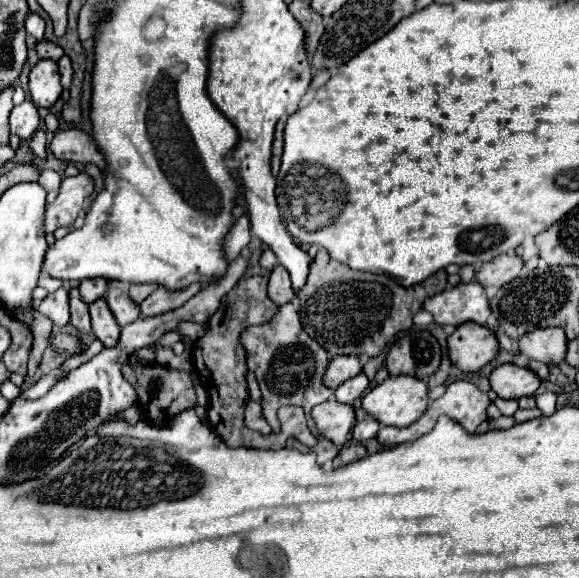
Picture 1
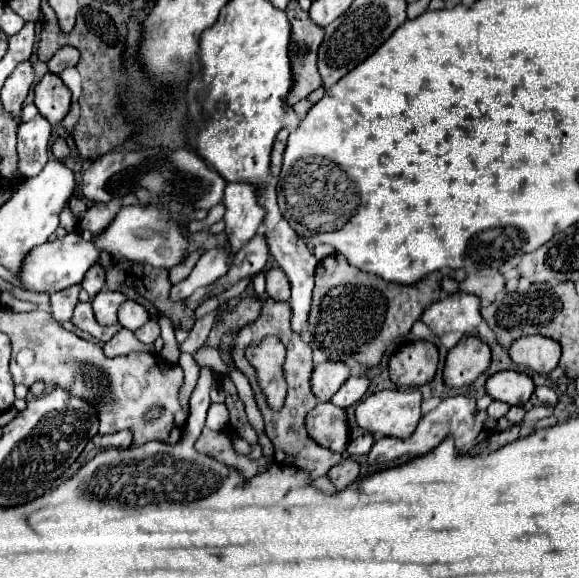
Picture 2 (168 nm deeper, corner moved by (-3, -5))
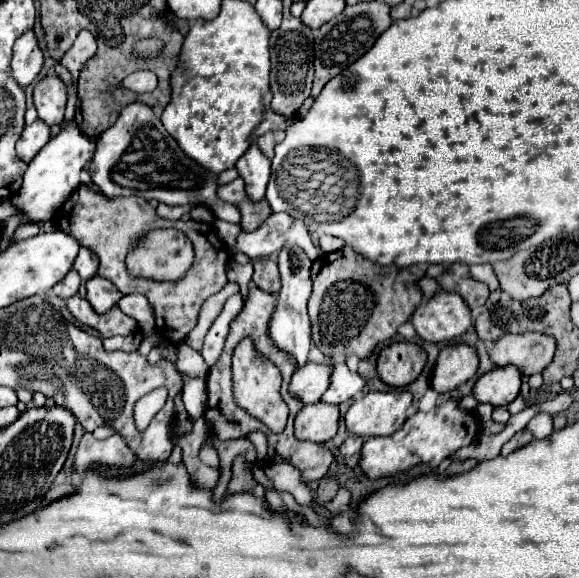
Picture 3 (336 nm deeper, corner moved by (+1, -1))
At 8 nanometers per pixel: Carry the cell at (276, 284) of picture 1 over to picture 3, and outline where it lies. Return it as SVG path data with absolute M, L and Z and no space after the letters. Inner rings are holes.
M258 258L254 260L254 276L252 282L270 294L276 294L280 290L280 274L278 274L278 264L270 258Z

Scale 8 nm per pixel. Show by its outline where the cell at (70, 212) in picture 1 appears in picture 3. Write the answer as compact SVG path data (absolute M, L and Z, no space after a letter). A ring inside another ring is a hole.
M130 102L120 112L114 126L98 136L98 148L90 162L90 174L94 184L104 196L142 196L146 200L158 200L164 204L206 204L216 218L240 224L240 210L234 204L222 202L214 194L216 174L200 168L192 162L166 132L160 118L144 102Z

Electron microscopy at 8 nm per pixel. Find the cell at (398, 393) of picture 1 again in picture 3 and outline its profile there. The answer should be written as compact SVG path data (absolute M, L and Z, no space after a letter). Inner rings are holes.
M404 390L370 392L352 402L346 412L346 428L354 436L390 436L406 420L412 394Z

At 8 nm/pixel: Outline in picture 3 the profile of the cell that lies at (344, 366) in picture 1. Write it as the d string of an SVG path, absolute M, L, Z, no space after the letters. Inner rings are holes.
M308 362L304 368L298 368L292 374L288 392L298 400L302 400L304 404L318 402L328 388L328 372L330 372L330 366Z

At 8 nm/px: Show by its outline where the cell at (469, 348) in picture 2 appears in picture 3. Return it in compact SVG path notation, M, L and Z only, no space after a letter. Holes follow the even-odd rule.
M466 344L444 346L438 354L430 386L436 392L448 392L470 380L478 370L478 356Z

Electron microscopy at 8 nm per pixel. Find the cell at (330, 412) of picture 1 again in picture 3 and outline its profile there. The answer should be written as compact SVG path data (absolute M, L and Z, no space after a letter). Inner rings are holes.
M316 402L306 404L296 416L296 438L310 442L328 442L338 430L338 406Z

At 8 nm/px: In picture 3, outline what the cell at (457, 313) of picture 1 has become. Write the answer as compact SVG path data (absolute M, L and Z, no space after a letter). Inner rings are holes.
M440 290L424 306L420 304L410 322L426 342L450 342L472 326L470 308L456 292Z

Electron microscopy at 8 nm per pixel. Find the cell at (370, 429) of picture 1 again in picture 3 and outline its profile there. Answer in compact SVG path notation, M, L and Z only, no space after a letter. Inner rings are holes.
M348 436L348 438L344 440L344 444L340 446L340 454L342 454L342 456L358 454L360 448L362 448L362 444L364 444L364 438L360 438L360 436Z

